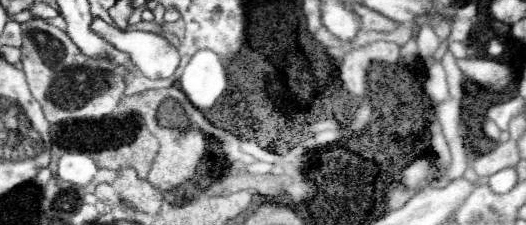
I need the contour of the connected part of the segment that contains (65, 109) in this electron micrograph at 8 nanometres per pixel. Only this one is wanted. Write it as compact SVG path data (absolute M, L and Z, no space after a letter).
M29 19L21 23L23 45L21 63L27 75L33 97L41 103L49 123L63 123L71 119L103 119L111 115L123 97L127 69L111 59L93 59L79 51L71 37L49 25L45 19Z

